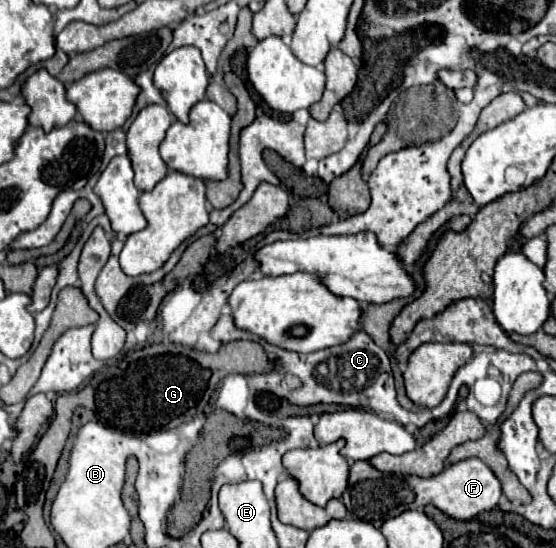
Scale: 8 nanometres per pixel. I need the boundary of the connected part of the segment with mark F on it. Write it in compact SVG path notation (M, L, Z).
M463 459L443 469L439 475L425 479L413 475L381 473L371 467L369 461L355 461L349 469L349 489L345 491L343 499L353 517L379 529L387 519L397 517L409 509L423 509L425 505L433 505L457 521L469 521L481 511L491 511L497 507L501 493L499 479L481 459Z

